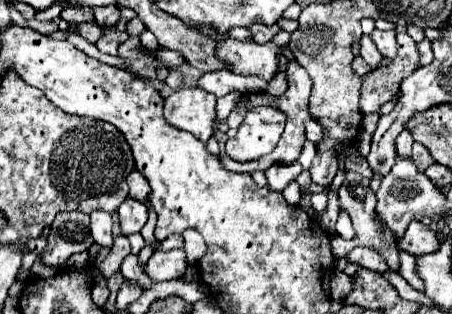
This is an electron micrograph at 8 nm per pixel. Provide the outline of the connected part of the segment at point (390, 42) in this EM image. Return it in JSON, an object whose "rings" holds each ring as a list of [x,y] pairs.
{"rings":[[[372,31],[372,41],[378,47],[378,51],[386,57],[386,59],[394,59],[396,55],[396,33],[394,31]]]}

